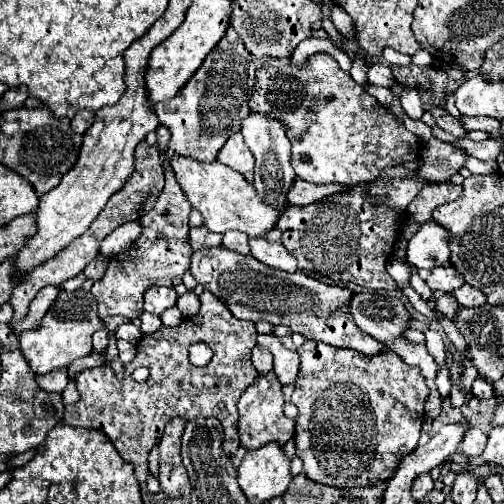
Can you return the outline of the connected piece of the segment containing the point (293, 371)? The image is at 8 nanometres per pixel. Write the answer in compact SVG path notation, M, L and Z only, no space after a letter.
M272 333L258 335L258 345L268 349L274 355L274 373L282 385L292 385L298 379L300 371L300 357L296 351L286 349L278 337Z

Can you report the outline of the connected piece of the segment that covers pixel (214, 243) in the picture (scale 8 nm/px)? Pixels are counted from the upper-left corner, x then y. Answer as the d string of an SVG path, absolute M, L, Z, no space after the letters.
M206 227L190 229L190 247L192 247L192 253L196 253L198 249L204 249L204 247L220 247L220 245L222 245L222 235L220 233L212 233Z

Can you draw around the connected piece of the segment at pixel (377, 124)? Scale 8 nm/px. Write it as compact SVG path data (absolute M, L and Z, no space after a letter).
M316 53L308 57L306 67L288 65L286 71L268 71L266 63L258 69L254 93L250 99L250 111L272 117L280 125L286 127L286 135L292 143L292 169L294 173L308 183L342 183L342 185L358 185L370 183L382 175L386 167L396 163L416 161L420 151L420 139L410 133L398 117L378 103L376 99L362 91L362 87L350 77L350 73L342 71L338 63L328 53Z

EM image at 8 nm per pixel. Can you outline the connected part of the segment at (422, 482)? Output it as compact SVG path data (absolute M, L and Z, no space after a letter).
M422 473L422 477L416 477L416 481L412 483L410 493L412 493L412 497L414 497L416 501L420 501L420 499L424 499L424 497L428 495L428 491L432 491L432 489L434 489L434 481L430 479L428 473Z

